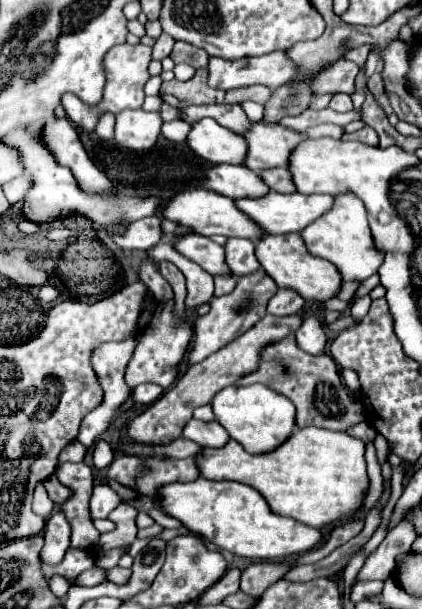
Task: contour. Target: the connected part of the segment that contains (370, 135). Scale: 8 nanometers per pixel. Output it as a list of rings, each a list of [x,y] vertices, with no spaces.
[[[369,126],[357,130],[357,132],[353,134],[353,138],[355,138],[355,140],[361,140],[361,142],[365,142],[365,144],[369,144],[369,146],[377,146],[377,132],[375,132],[373,128],[369,128]]]

